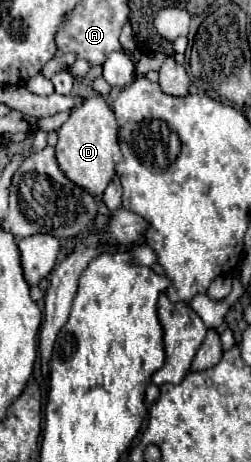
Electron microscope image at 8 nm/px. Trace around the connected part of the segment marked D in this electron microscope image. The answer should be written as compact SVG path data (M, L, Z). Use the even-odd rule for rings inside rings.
M93 96L85 100L79 108L75 108L69 120L59 128L59 142L55 146L57 162L65 176L73 180L77 186L89 190L95 196L105 192L107 184L115 174L115 164L123 160L119 150L119 124L113 116L111 106L103 96Z

